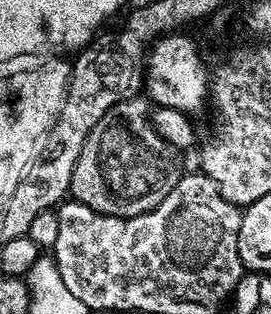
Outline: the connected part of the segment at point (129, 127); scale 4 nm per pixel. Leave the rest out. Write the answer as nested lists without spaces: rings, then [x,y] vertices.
[[[142,95],[117,102],[81,146],[81,158],[73,166],[70,199],[94,212],[124,218],[156,208],[177,186],[181,175],[179,152],[161,133],[152,124],[148,101]]]

